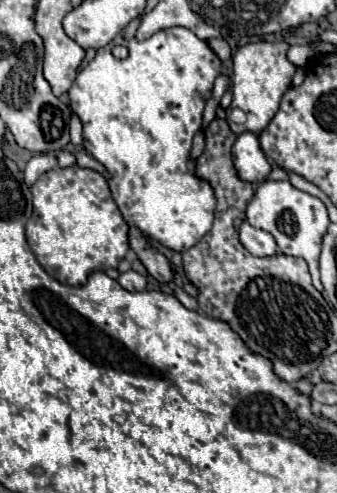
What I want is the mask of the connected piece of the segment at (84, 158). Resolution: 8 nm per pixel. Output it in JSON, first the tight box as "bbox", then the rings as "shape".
{"bbox":[76,152,106,172],"shape":[[[76,152],[76,158],[78,158],[78,166],[82,166],[82,168],[90,168],[90,170],[98,170],[98,172],[106,172],[106,168],[100,164],[100,162],[96,162],[88,152]]]}

